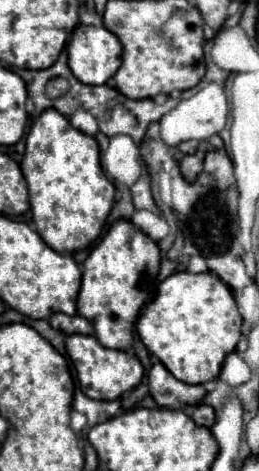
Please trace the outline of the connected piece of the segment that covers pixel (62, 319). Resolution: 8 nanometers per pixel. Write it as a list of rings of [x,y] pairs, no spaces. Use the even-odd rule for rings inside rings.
[[[53,314],[49,318],[51,328],[63,334],[93,334],[93,326],[83,316],[67,316],[67,314]]]

